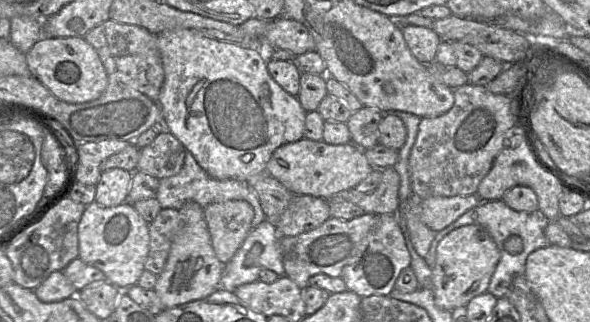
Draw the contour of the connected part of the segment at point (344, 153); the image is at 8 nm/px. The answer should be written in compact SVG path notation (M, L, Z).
M302 138L277 148L266 166L266 173L281 182L295 195L329 199L333 195L355 188L374 169L364 150L354 143L332 145Z

